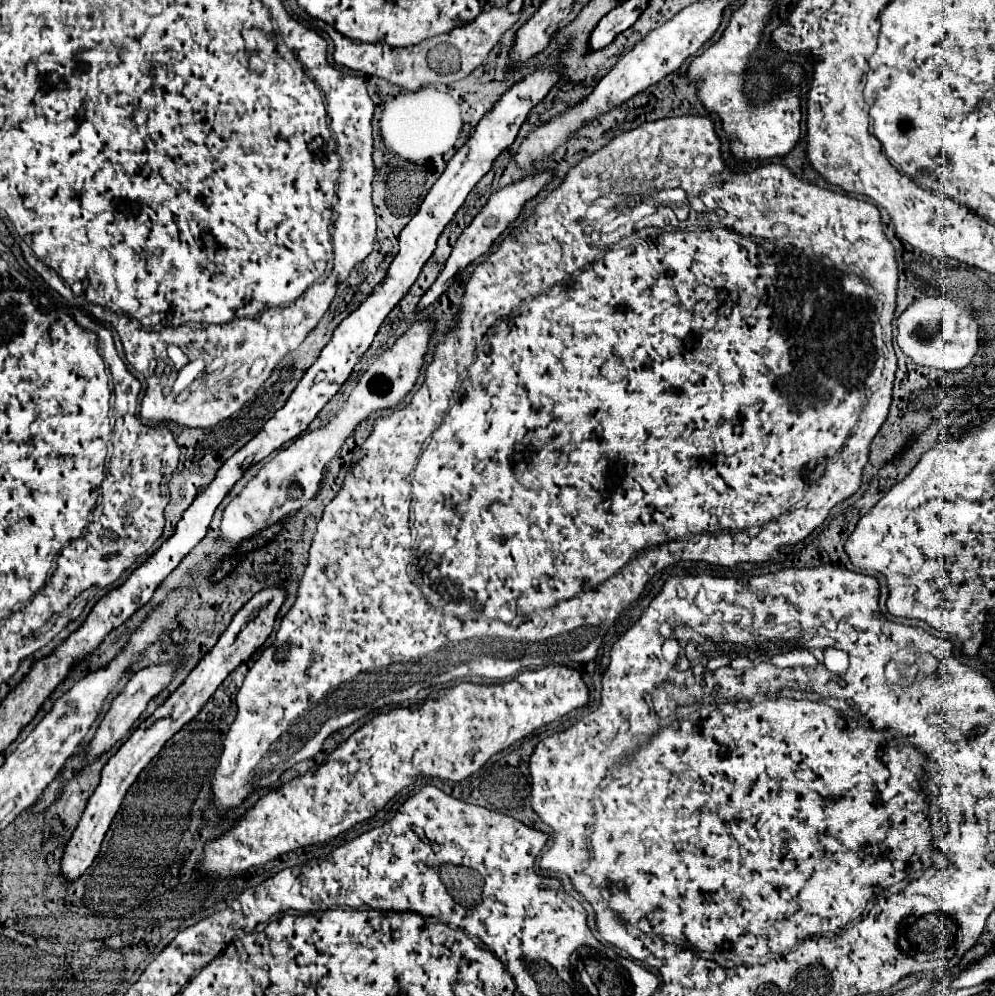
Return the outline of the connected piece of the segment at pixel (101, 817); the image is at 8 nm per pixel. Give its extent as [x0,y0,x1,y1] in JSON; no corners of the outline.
[61,587,287,883]

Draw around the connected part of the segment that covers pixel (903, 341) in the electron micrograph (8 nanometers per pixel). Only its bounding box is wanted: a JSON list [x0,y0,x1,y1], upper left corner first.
[897,295,979,373]

